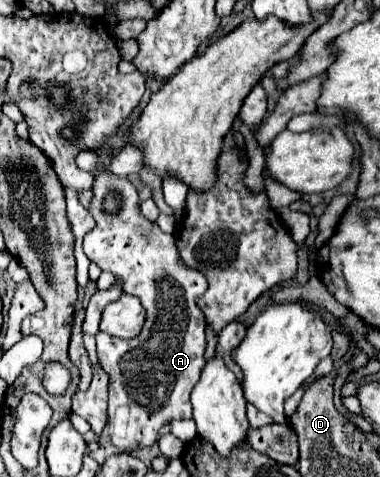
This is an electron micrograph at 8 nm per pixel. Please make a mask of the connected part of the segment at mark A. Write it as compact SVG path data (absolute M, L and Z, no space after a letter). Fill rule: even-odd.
M100 173L94 179L92 193L88 211L96 219L96 227L84 237L84 251L90 261L102 271L110 271L122 283L122 293L138 297L146 309L146 325L136 339L124 341L100 330L95 336L98 363L110 373L110 439L120 453L134 453L136 449L152 447L158 431L172 419L192 419L190 391L206 365L206 327L196 305L200 293L206 291L206 279L196 269L180 265L174 235L162 233L154 221L148 221L140 213L138 191L128 179ZM112 187L124 197L120 217L104 217L100 213L102 201Z

